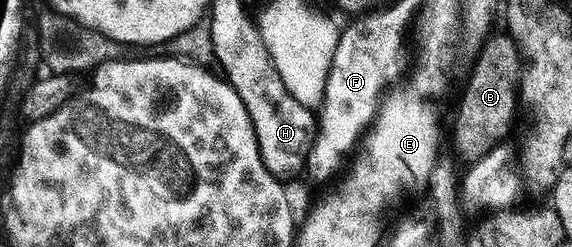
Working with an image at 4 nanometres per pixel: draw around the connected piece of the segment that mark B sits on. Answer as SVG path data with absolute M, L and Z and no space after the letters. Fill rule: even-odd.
M508 34L496 36L490 35L484 41L481 54L474 64L474 72L470 74L469 81L465 84L465 93L462 94L462 104L457 108L457 118L453 122L453 148L458 161L472 162L483 158L493 147L502 143L509 132L509 127L513 124L513 119L517 116L519 109L519 93L521 90L521 73L523 71L523 61L521 51L517 49L517 43Z

